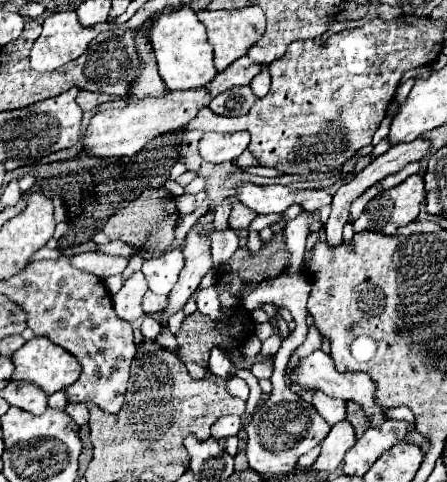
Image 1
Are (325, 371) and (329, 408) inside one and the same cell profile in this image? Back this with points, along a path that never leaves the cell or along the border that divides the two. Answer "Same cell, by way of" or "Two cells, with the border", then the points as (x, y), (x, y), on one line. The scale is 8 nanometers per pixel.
Two cells, with the border (313, 391), (323, 390), (323, 393), (326, 393), (329, 397), (340, 399), (341, 401), (346, 402)

